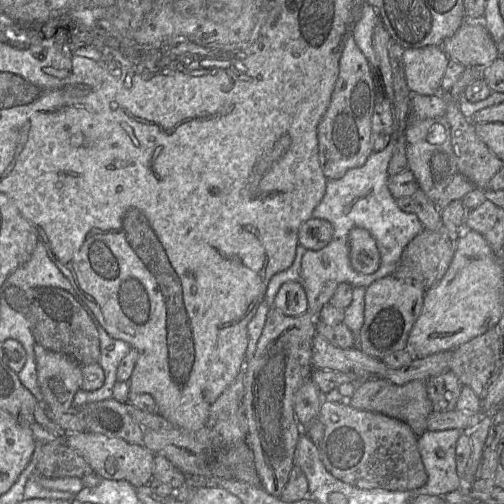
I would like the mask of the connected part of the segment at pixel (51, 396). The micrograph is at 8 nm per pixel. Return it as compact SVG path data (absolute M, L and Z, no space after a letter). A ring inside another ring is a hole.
M38 343L34 352L42 404L55 416L68 413L73 409L74 396L81 386L82 365Z

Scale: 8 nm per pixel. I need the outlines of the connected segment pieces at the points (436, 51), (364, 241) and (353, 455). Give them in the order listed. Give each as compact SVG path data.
M440 45L407 49L403 53L405 76L411 92L434 95L441 92L441 83L449 57Z
M354 227L348 233L349 255L352 267L360 273L371 274L380 267L380 253L376 240L364 228Z
M323 399L317 417L323 424L323 437L319 444L320 459L325 469L335 478L363 489L412 490L427 482L419 453L418 436L405 422L378 412L355 409L346 402Z

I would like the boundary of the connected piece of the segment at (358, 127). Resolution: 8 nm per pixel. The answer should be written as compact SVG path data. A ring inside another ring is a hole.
M350 34L340 57L339 73L329 105L317 127L319 162L327 180L339 179L349 169L362 166L374 152L371 119L375 102L371 65Z

